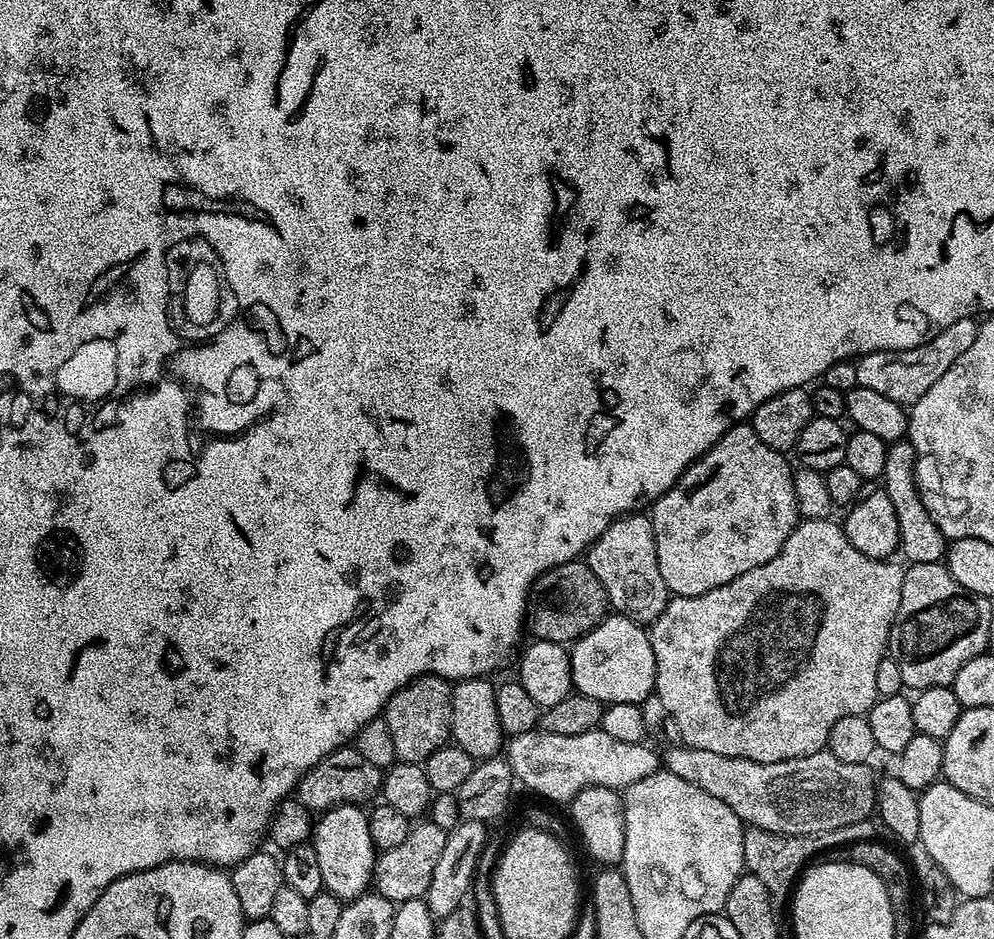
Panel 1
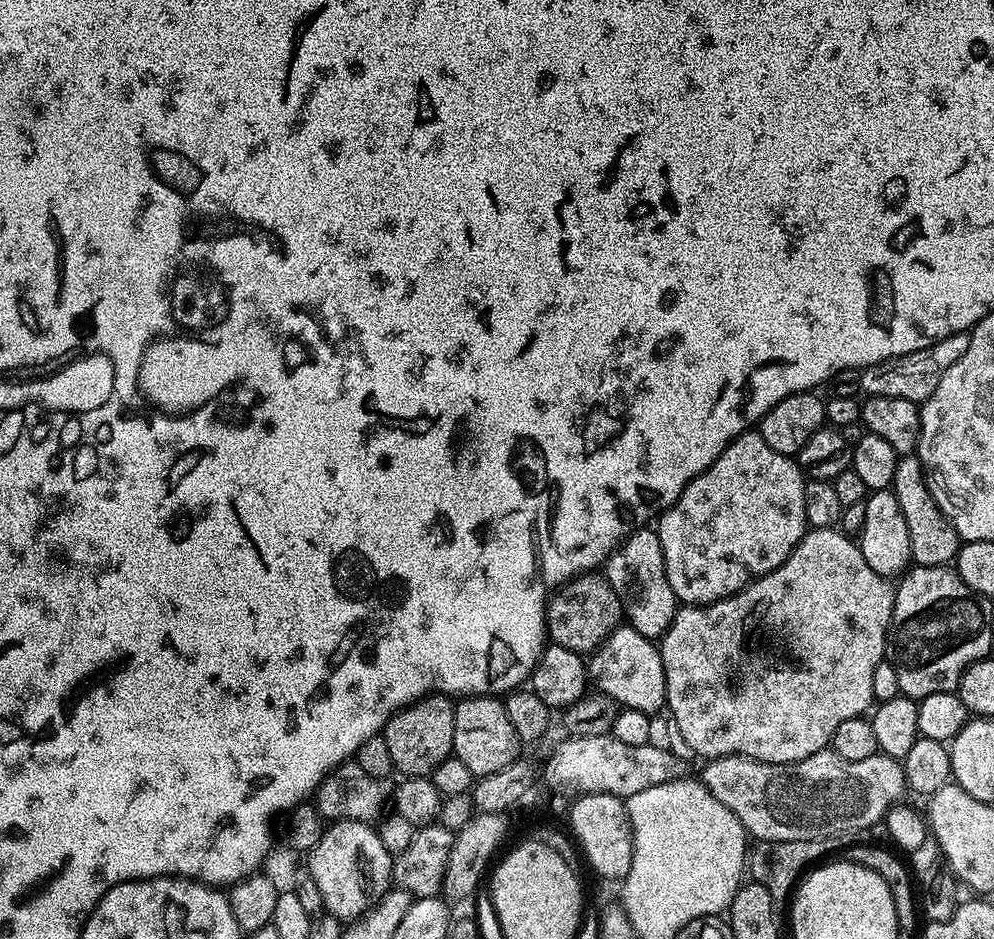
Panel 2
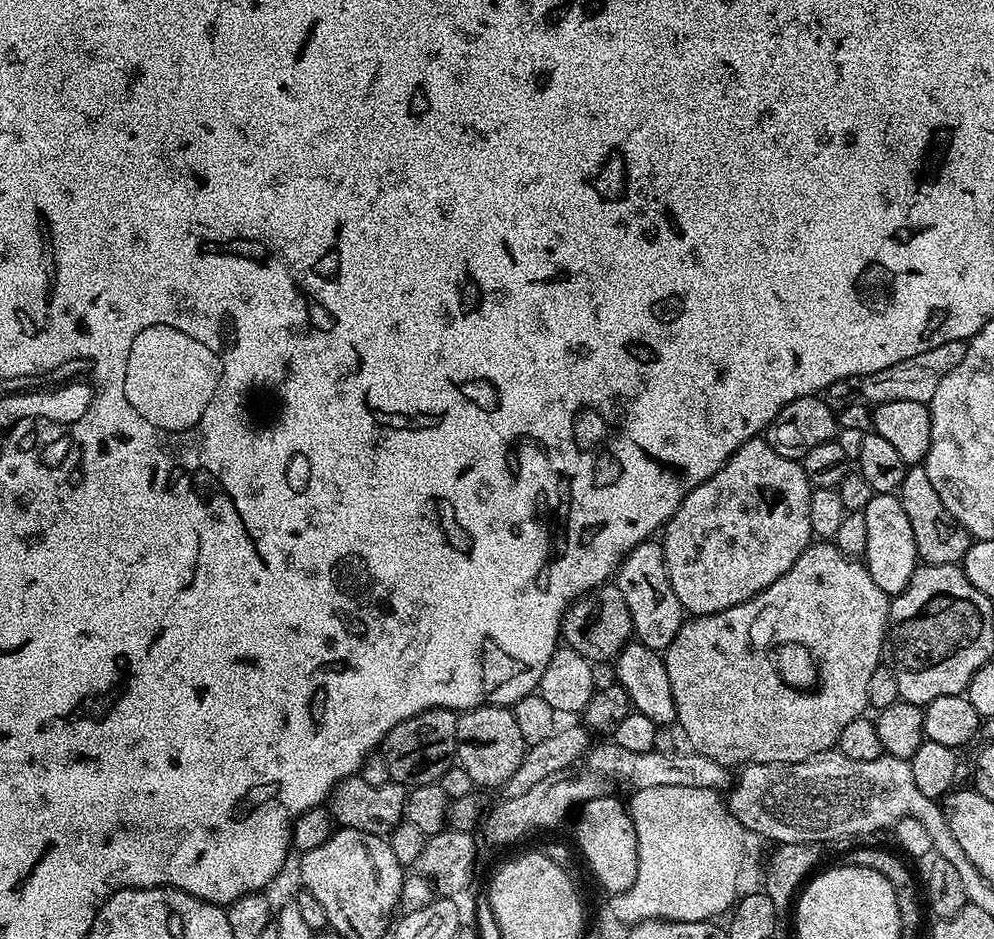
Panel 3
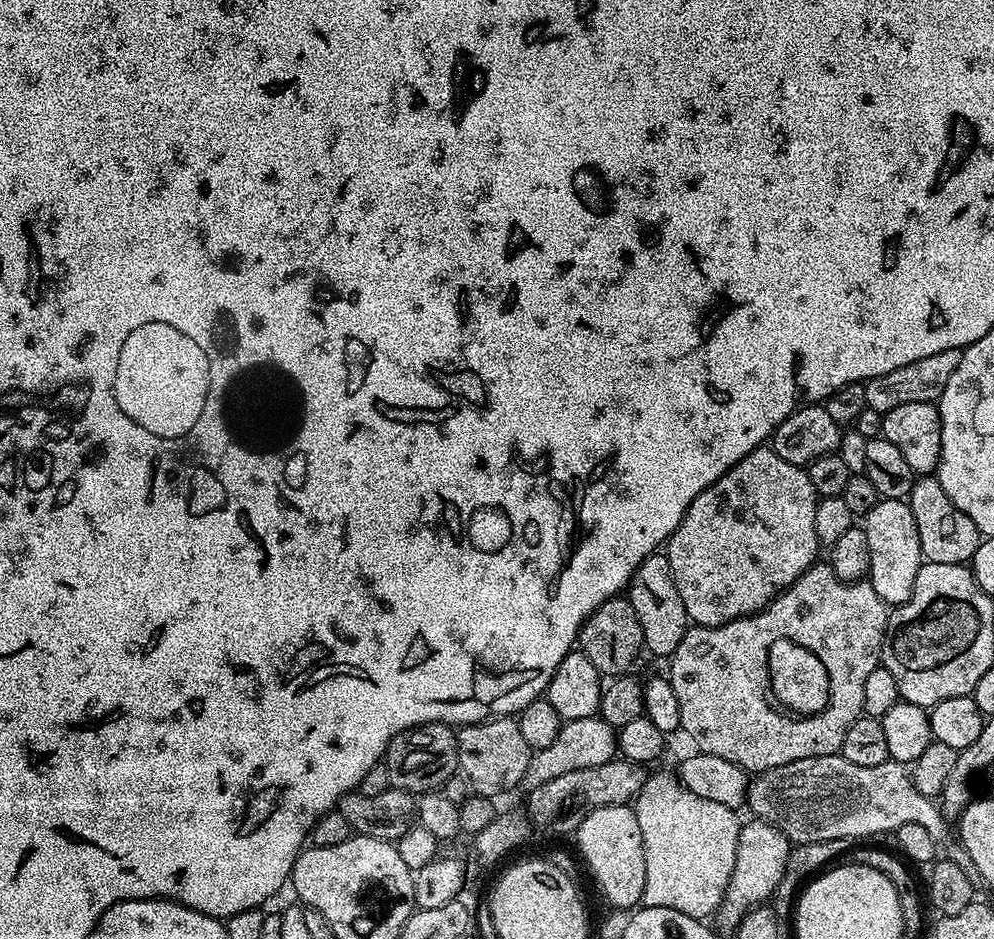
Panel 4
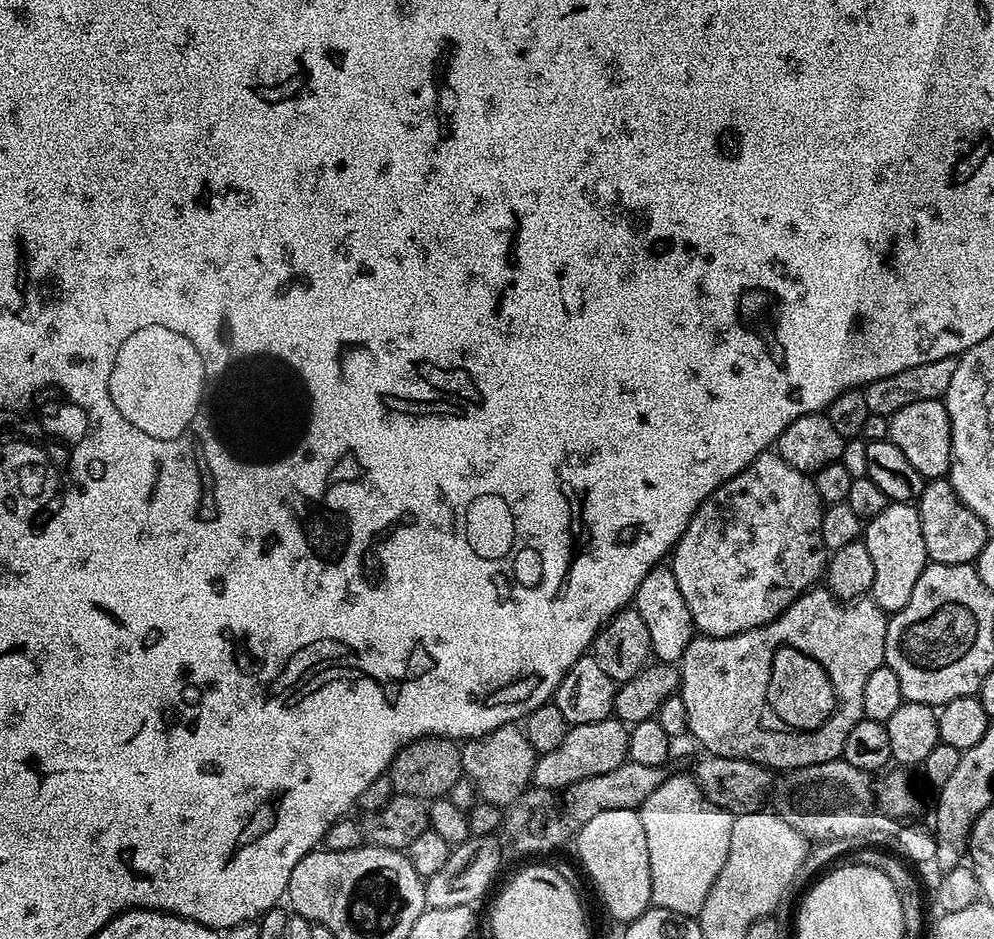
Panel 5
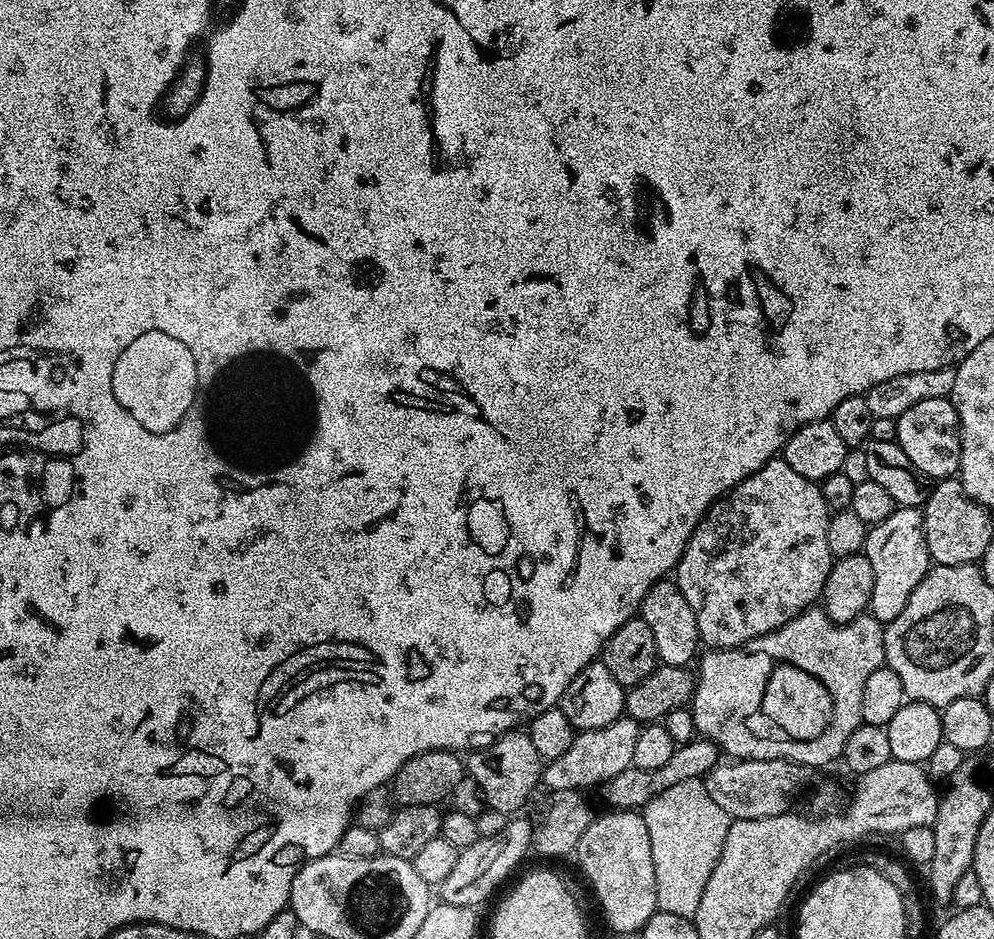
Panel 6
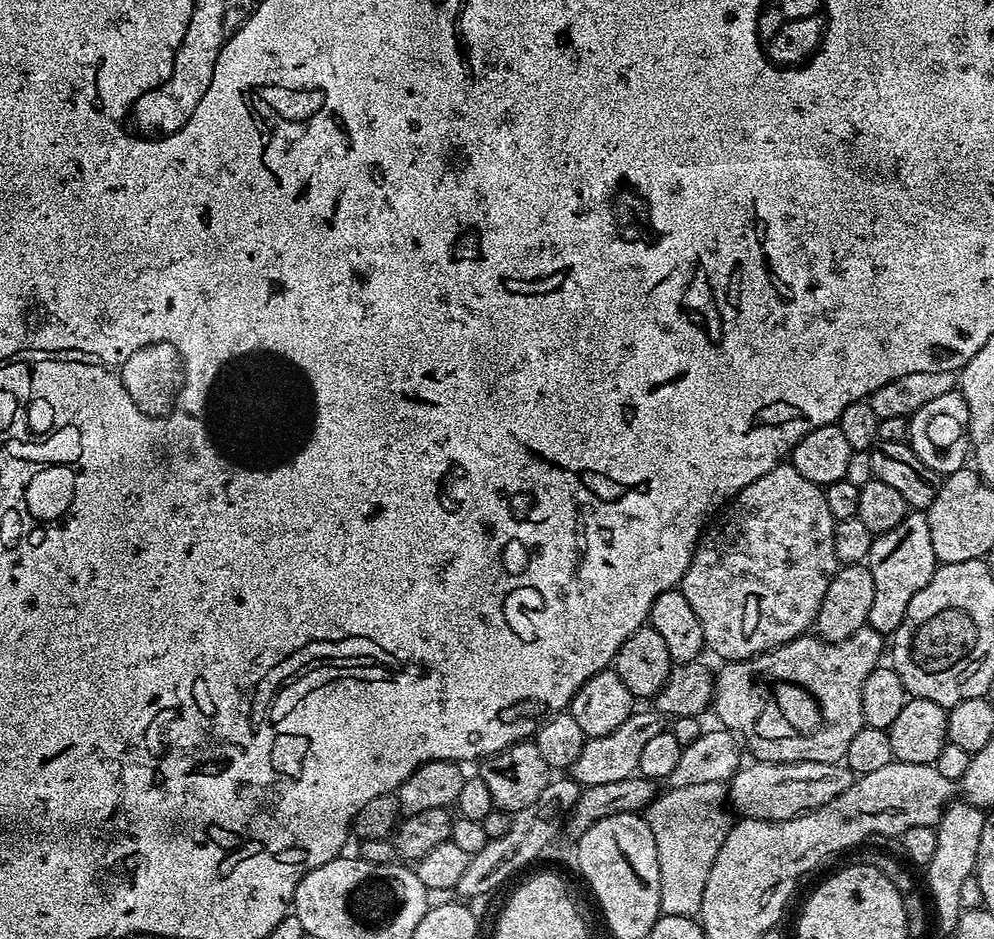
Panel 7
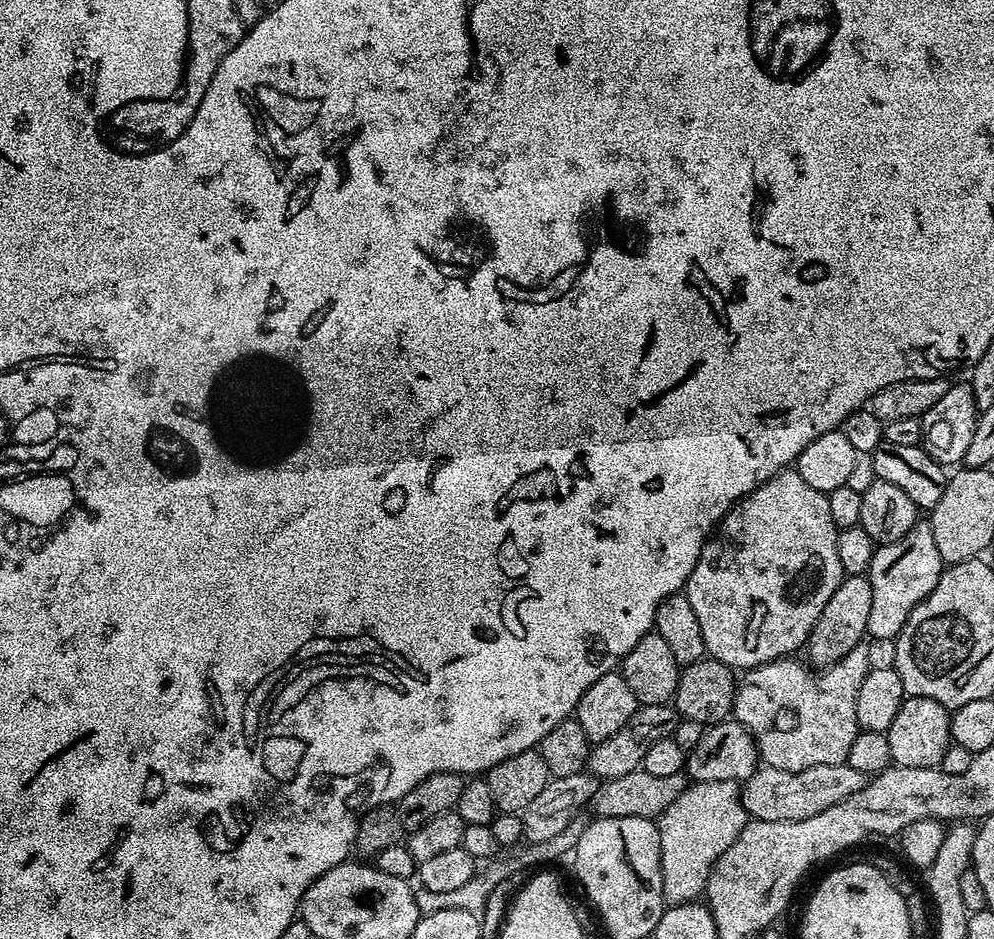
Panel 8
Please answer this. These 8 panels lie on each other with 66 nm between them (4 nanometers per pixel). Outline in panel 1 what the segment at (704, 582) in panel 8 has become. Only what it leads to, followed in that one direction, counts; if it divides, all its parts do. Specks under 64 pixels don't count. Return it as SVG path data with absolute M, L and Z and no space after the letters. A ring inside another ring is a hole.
M751 423L733 424L710 450L682 473L670 491L655 500L650 508L650 519L658 570L662 570L662 582L666 582L672 596L706 594L718 586L726 586L726 582L734 582L738 574L746 574L746 570L754 570L754 566L762 566L780 553L798 523L792 481L794 468L788 465L788 459L785 453L766 446L766 442L754 434Z

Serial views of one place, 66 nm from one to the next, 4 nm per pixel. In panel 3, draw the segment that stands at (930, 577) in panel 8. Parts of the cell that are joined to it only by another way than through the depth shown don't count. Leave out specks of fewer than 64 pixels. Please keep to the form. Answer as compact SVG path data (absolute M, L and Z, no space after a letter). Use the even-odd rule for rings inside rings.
M882 492L873 494L864 508L866 518L866 548L862 557L870 578L874 578L878 590L882 590L890 598L905 592L910 578L918 567L914 530L910 530L910 518L906 518L906 510L902 510L899 495Z

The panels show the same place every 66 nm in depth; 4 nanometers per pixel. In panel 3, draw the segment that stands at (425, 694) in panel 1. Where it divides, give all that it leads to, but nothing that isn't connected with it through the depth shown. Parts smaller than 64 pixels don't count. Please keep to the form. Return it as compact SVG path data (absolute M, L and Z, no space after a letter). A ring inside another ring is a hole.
M431 708L406 722L398 722L384 736L382 753L391 783L405 786L435 784L454 766L456 758L456 717L449 708Z

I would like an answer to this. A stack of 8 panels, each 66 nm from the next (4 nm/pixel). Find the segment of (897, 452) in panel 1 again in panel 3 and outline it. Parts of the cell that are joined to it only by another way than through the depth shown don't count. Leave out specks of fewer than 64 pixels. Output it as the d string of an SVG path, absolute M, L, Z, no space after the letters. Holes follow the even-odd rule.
M923 466L909 467L898 495L906 518L910 518L910 530L914 530L917 557L925 564L960 564L974 542L973 537L952 517L950 510L946 510L942 498L938 498L938 490L930 486Z

